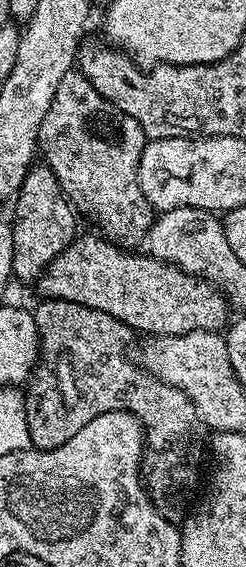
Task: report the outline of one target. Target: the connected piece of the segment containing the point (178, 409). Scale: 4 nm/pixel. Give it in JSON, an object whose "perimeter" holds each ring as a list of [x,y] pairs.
{"perimeter":[[[41,299],[39,303],[40,305],[34,308],[37,334],[40,339],[39,360],[37,360],[31,377],[27,381],[26,389],[28,388],[28,392],[25,391],[23,393],[26,426],[30,430],[32,447],[39,448],[40,450],[54,450],[58,446],[62,446],[62,442],[70,442],[70,438],[74,438],[74,434],[78,434],[78,430],[82,430],[82,426],[86,426],[86,422],[94,422],[94,418],[98,418],[107,412],[129,412],[130,414],[134,414],[140,419],[140,425],[144,428],[144,458],[142,461],[144,489],[148,491],[148,496],[152,499],[152,505],[158,510],[158,514],[162,514],[162,518],[166,518],[171,524],[179,525],[190,511],[190,505],[193,503],[192,491],[195,490],[196,483],[199,480],[201,483],[202,480],[202,472],[200,476],[200,463],[203,460],[205,463],[206,460],[206,429],[204,419],[202,419],[196,409],[196,403],[185,392],[169,384],[162,383],[161,380],[154,378],[144,371],[143,367],[133,357],[133,361],[128,357],[128,339],[133,339],[134,333],[132,329],[127,328],[118,318],[110,318],[110,314],[102,314],[102,310],[94,310],[90,306],[82,306],[78,302]]]}

